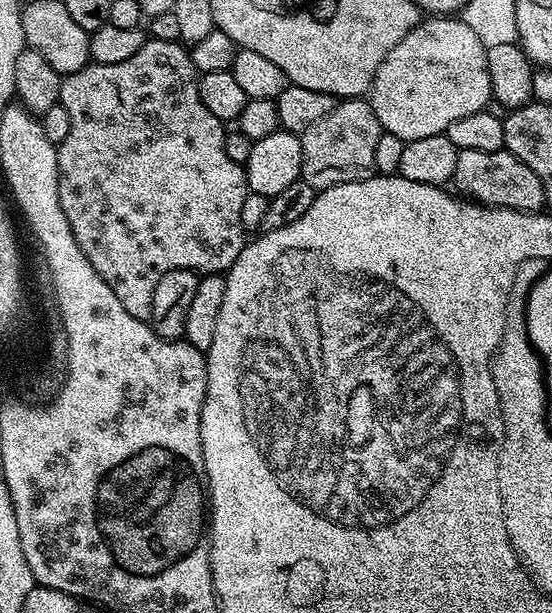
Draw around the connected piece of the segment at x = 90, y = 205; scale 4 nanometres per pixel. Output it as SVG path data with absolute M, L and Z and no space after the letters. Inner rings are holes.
M147 39L143 47L131 55L123 63L107 63L98 65L90 63L79 71L66 73L61 78L60 104L71 115L71 131L67 131L67 139L57 146L57 166L61 172L59 183L59 203L63 207L63 215L67 215L67 223L75 235L75 243L87 255L91 267L99 271L103 283L115 291L115 299L123 303L127 315L135 315L135 319L148 322L151 315L151 299L155 295L155 283L167 275L167 271L190 269L198 275L224 274L239 259L241 249L247 243L247 231L241 225L243 199L247 199L249 184L245 174L245 166L234 163L225 150L226 126L207 107L203 107L203 99L197 86L199 74L193 65L190 50L184 44L175 41L155 41Z

